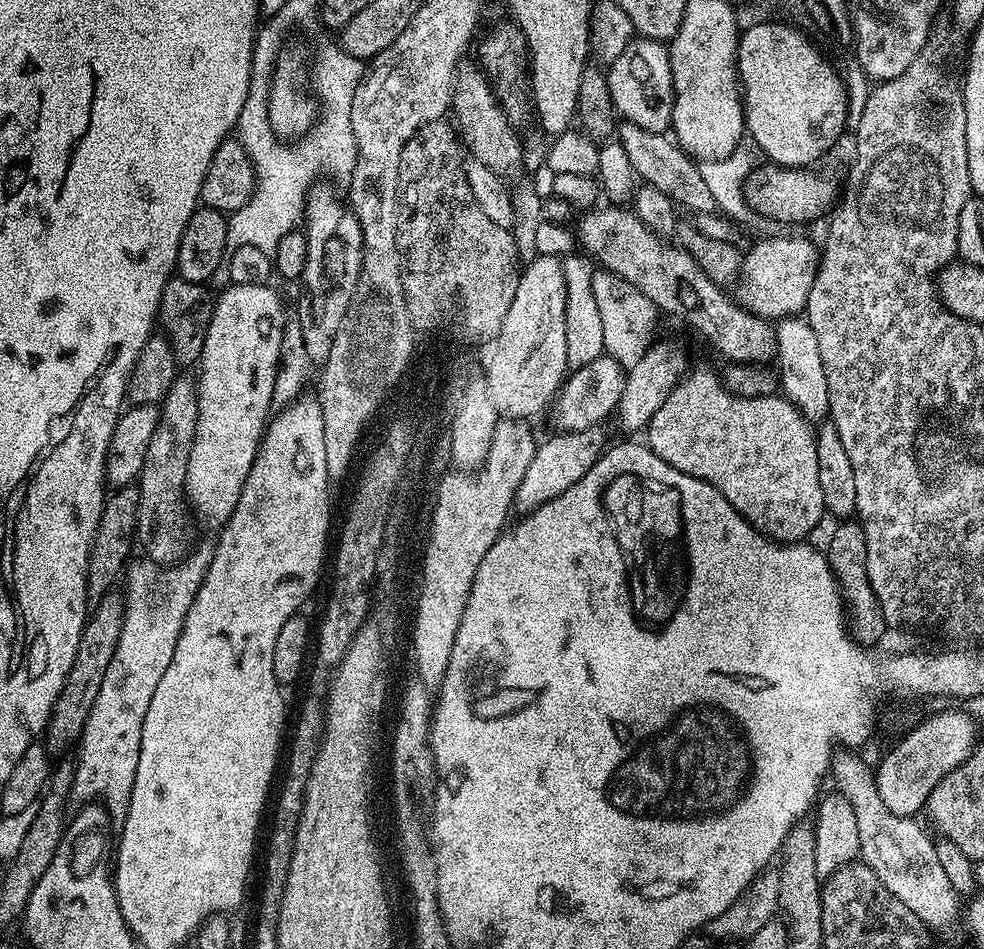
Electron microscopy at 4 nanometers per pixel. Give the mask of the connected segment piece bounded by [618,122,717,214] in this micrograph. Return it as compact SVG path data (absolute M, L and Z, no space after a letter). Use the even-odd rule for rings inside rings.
M624 122L618 128L618 141L623 150L626 150L635 175L645 185L657 188L681 209L689 208L689 213L717 211L714 197L699 174L699 163L689 156L675 139Z

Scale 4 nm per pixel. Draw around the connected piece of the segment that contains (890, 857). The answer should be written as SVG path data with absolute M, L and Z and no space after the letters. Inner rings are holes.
M854 752L835 753L830 769L835 789L846 797L854 810L858 829L859 857L874 870L875 876L890 894L918 918L929 930L948 928L962 916L962 897L950 886L938 859L936 840L928 837L929 829L920 828L919 819L896 815L887 809L878 794L875 771Z

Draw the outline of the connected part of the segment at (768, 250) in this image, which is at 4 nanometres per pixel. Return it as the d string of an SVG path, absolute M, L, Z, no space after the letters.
M772 236L769 240L760 240L749 252L743 253L738 279L735 281L735 299L747 312L762 317L769 322L783 320L784 317L799 317L807 309L808 295L814 286L816 271L820 266L820 252L808 240L800 236Z

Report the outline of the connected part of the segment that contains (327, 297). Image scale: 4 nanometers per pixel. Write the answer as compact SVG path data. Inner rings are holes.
M318 182L308 192L306 205L308 257L302 277L305 292L300 300L300 313L298 313L302 338L306 338L306 354L310 354L314 362L327 360L330 346L334 346L338 326L342 326L342 318L346 318L346 310L358 286L364 253L364 246L361 243L362 226L358 226L358 218L341 197L341 201L336 197L337 189L331 183L328 183L329 185L323 183L328 182Z

